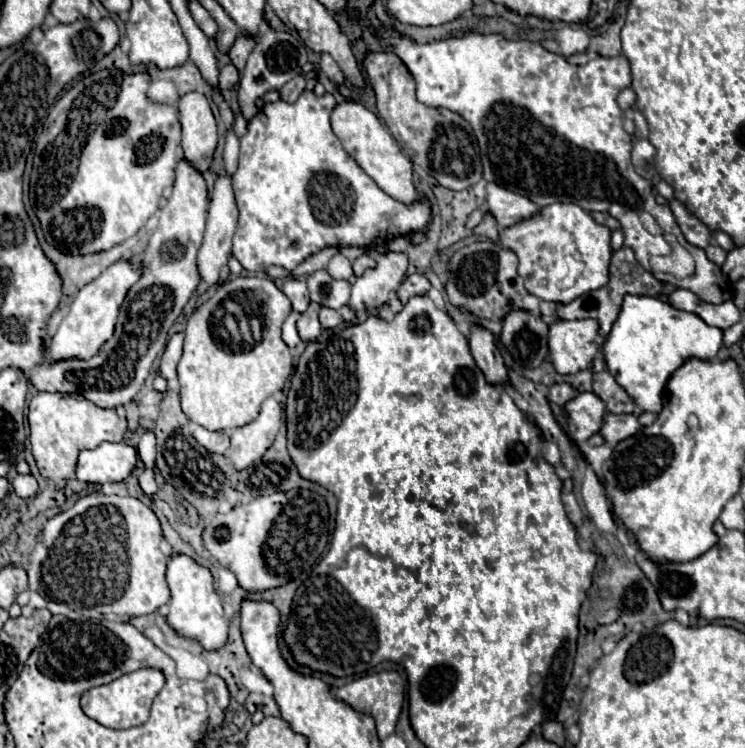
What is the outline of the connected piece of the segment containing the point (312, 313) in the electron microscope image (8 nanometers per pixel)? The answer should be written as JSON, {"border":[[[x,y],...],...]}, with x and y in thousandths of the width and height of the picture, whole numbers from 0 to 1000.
{"border":[[[416,405],[413,413],[405,418],[405,424],[400,426],[400,445],[405,456],[421,456],[430,445],[432,445],[432,434],[427,429],[427,418],[430,418],[430,408],[427,405]]]}

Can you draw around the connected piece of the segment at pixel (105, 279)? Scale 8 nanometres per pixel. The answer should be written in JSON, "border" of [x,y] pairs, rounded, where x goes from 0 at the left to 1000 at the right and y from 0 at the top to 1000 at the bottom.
{"border":[[[172,346],[156,349],[142,357],[126,376],[105,389],[97,402],[94,418],[79,434],[64,429],[62,463],[67,469],[67,480],[121,480],[132,472],[132,467],[153,448],[153,434],[161,418],[161,410],[169,400],[174,384],[191,370],[191,357],[180,357]]]}

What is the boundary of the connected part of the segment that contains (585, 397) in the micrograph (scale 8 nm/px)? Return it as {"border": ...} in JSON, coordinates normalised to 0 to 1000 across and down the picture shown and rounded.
{"border":[[[776,525],[773,533],[754,541],[754,552],[762,560],[765,587],[776,595],[805,579],[811,568],[813,539],[800,525]]]}

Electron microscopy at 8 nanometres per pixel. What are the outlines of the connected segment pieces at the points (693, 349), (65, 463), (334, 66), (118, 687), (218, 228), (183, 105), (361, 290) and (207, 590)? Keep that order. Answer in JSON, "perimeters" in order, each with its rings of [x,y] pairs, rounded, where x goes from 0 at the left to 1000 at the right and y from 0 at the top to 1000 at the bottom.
{"perimeters":[[[[840,394],[835,416],[808,464],[813,491],[824,507],[854,533],[862,549],[886,552],[889,523],[902,496],[923,477],[956,480],[969,461],[969,443],[950,437],[937,421],[913,416],[881,397]]],[[[48,525],[38,541],[38,563],[43,608],[51,619],[51,627],[81,654],[86,651],[86,643],[99,635],[105,603],[129,600],[140,590],[161,592],[172,576],[169,560],[158,557],[156,547],[137,547],[105,525]]],[[[432,71],[432,74],[430,74],[430,95],[432,95],[446,111],[462,111],[462,98],[456,95],[454,84],[451,84],[440,71]]],[[[201,892],[185,894],[185,897],[164,902],[161,908],[153,908],[145,916],[134,916],[134,918],[123,918],[123,921],[113,924],[107,943],[118,959],[129,961],[140,972],[148,972],[148,975],[185,972],[199,964],[201,943],[204,943],[207,932],[215,926],[215,921],[220,918],[220,913],[223,913],[223,905],[215,894],[201,894]]],[[[298,226],[293,239],[287,242],[285,253],[285,266],[282,266],[282,279],[279,279],[279,298],[277,298],[277,311],[274,311],[274,325],[266,336],[266,357],[268,357],[268,370],[279,381],[290,381],[295,373],[295,360],[306,352],[306,344],[311,341],[311,314],[317,306],[317,271],[314,271],[314,255],[311,255],[311,239],[309,234]]],[[[258,122],[239,132],[239,148],[244,164],[247,210],[266,229],[277,229],[293,191],[293,170],[282,146],[282,135],[274,124]]],[[[521,336],[521,338],[497,338],[505,346],[505,360],[494,360],[486,370],[472,381],[470,410],[475,416],[489,416],[494,410],[513,410],[521,402],[521,394],[540,378],[548,344],[545,338]]],[[[234,739],[226,747],[223,758],[223,779],[228,785],[231,801],[228,801],[228,820],[226,820],[226,833],[250,852],[263,854],[274,868],[287,870],[295,868],[303,860],[306,852],[306,833],[301,828],[298,817],[298,803],[295,795],[287,787],[287,771],[279,758],[263,753],[258,745],[247,739]]]]}

